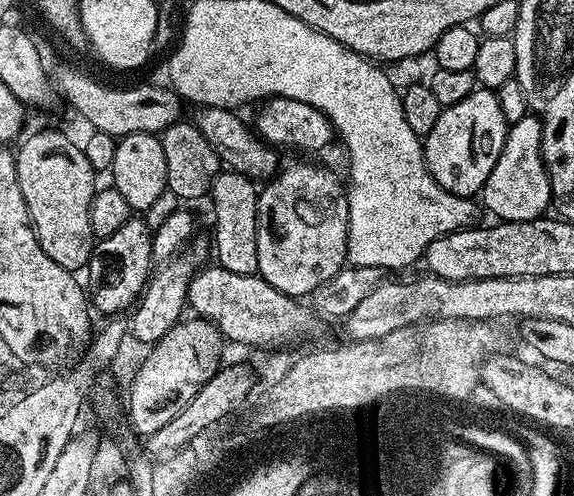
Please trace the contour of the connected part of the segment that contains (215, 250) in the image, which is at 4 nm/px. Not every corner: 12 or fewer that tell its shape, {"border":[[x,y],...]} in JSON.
{"border":[[226,168],[208,195],[212,254],[257,275],[255,179]]}

